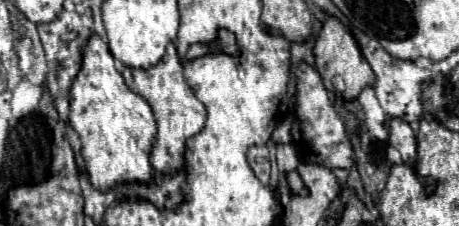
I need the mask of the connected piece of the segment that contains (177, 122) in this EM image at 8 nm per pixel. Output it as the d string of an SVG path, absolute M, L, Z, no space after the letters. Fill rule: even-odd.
M168 44L164 58L148 68L148 70L138 70L138 68L124 68L122 72L126 86L136 92L138 96L142 96L158 122L158 136L156 136L156 144L152 148L150 154L150 162L154 166L154 170L162 172L162 174L174 174L180 172L184 168L184 152L186 152L186 140L196 136L206 122L206 108L202 102L198 102L198 98L194 96L192 88L186 84L184 74L182 74L182 62L176 54L176 46Z

